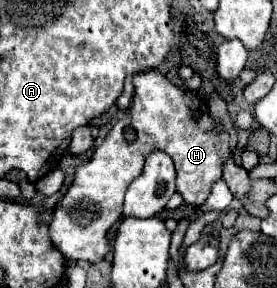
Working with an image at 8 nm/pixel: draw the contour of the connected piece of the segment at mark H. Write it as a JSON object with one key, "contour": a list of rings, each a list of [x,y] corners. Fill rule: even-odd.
{"contour":[[[146,72],[146,74],[134,76],[134,102],[132,102],[128,116],[124,120],[116,122],[114,128],[108,132],[108,136],[104,138],[104,142],[94,150],[92,158],[86,164],[80,164],[76,168],[76,180],[66,190],[64,198],[56,204],[56,210],[54,210],[54,216],[52,216],[48,230],[50,230],[50,238],[52,238],[54,246],[62,252],[64,258],[96,264],[110,252],[110,246],[106,242],[106,232],[120,218],[126,188],[140,174],[140,168],[144,164],[144,156],[156,148],[164,150],[166,154],[170,154],[174,158],[176,188],[184,196],[184,202],[192,204],[192,206],[198,206],[206,200],[212,182],[222,176],[222,164],[230,156],[228,134],[214,132],[214,120],[210,118],[208,108],[202,102],[196,104],[196,94],[178,90],[168,78],[164,78],[158,72]],[[126,126],[132,126],[136,130],[134,140],[126,140],[126,136],[124,136]]]}

